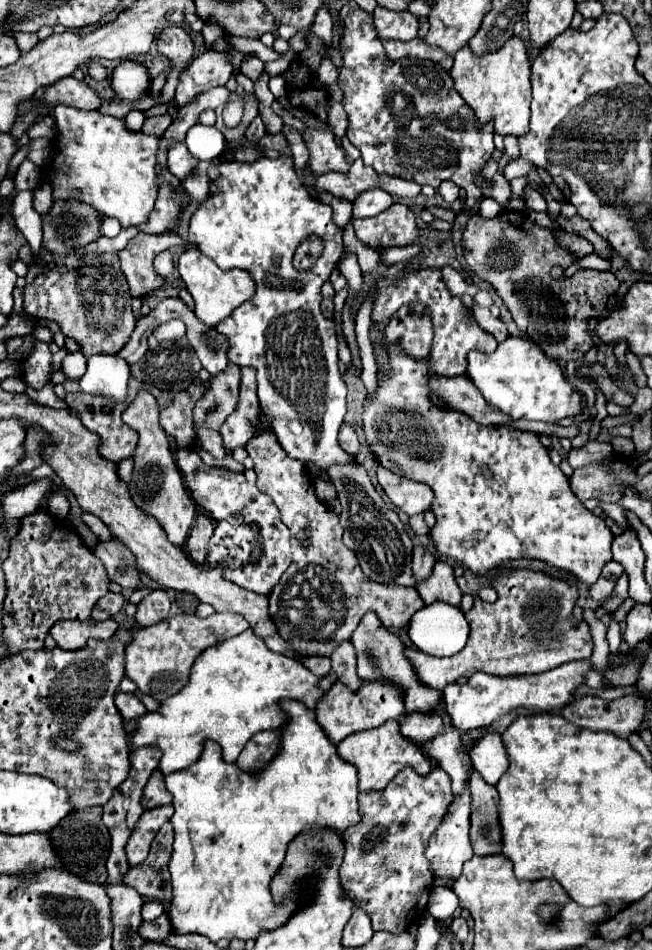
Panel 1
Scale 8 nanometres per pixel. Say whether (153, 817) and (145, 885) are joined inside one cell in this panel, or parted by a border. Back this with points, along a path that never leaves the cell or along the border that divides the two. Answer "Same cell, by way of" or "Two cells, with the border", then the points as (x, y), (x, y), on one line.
Two cells, with the border (131, 866), (141, 865), (148, 858), (158, 831), (164, 823), (170, 821)

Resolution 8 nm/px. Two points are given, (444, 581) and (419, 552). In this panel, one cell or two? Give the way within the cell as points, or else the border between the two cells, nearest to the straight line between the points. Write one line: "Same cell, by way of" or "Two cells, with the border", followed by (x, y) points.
Two cells, with the border (417, 582), (420, 582), (421, 580), (427, 579), (429, 577), (429, 574), (432, 572), (434, 563), (439, 558)

